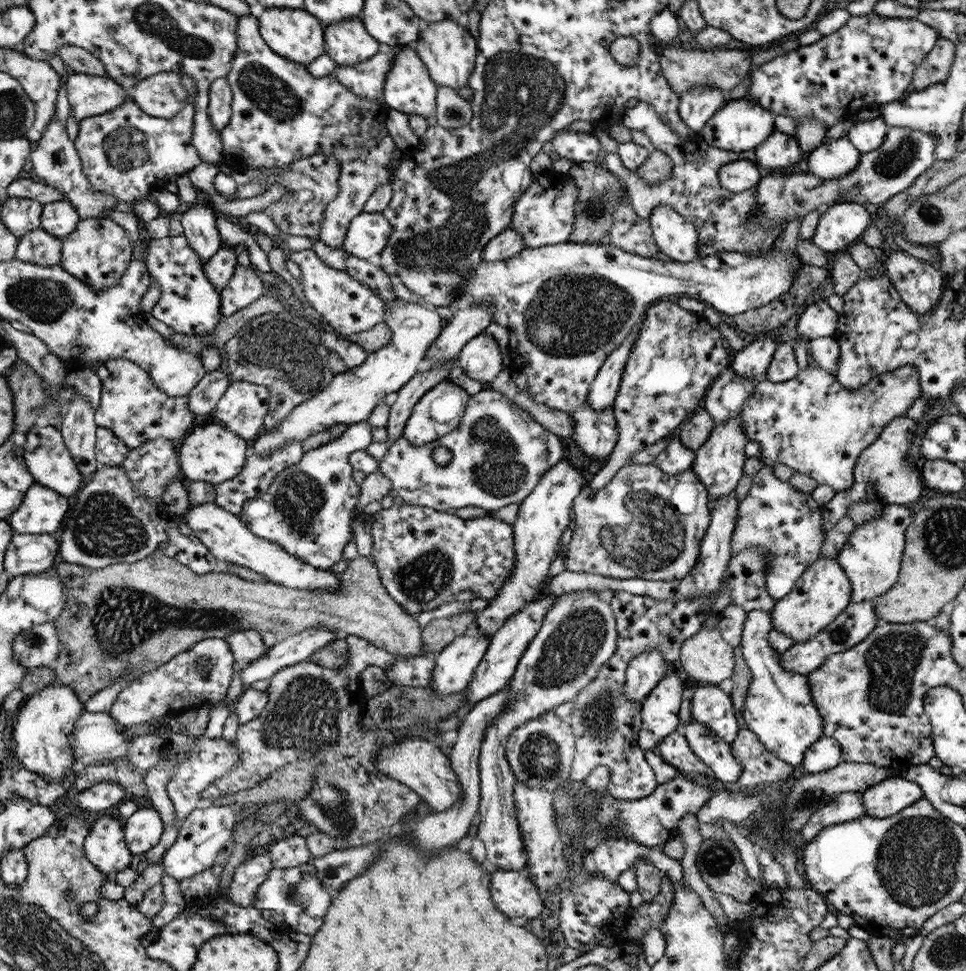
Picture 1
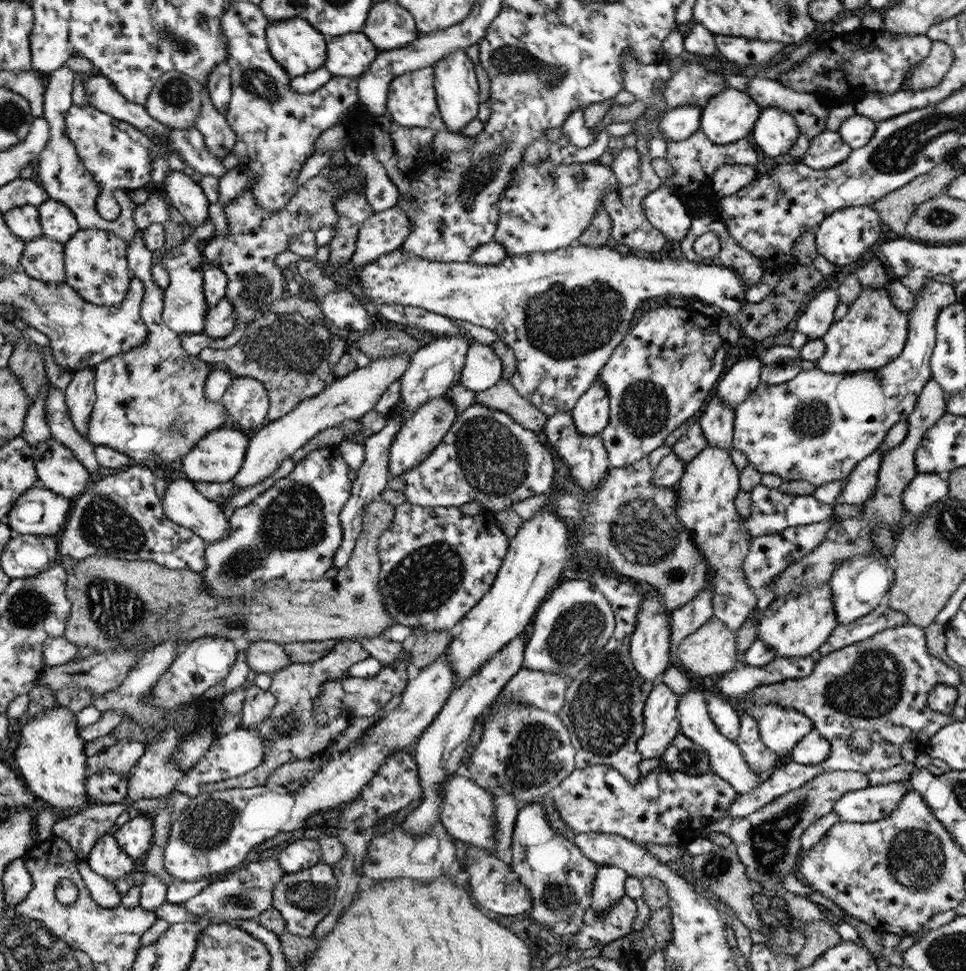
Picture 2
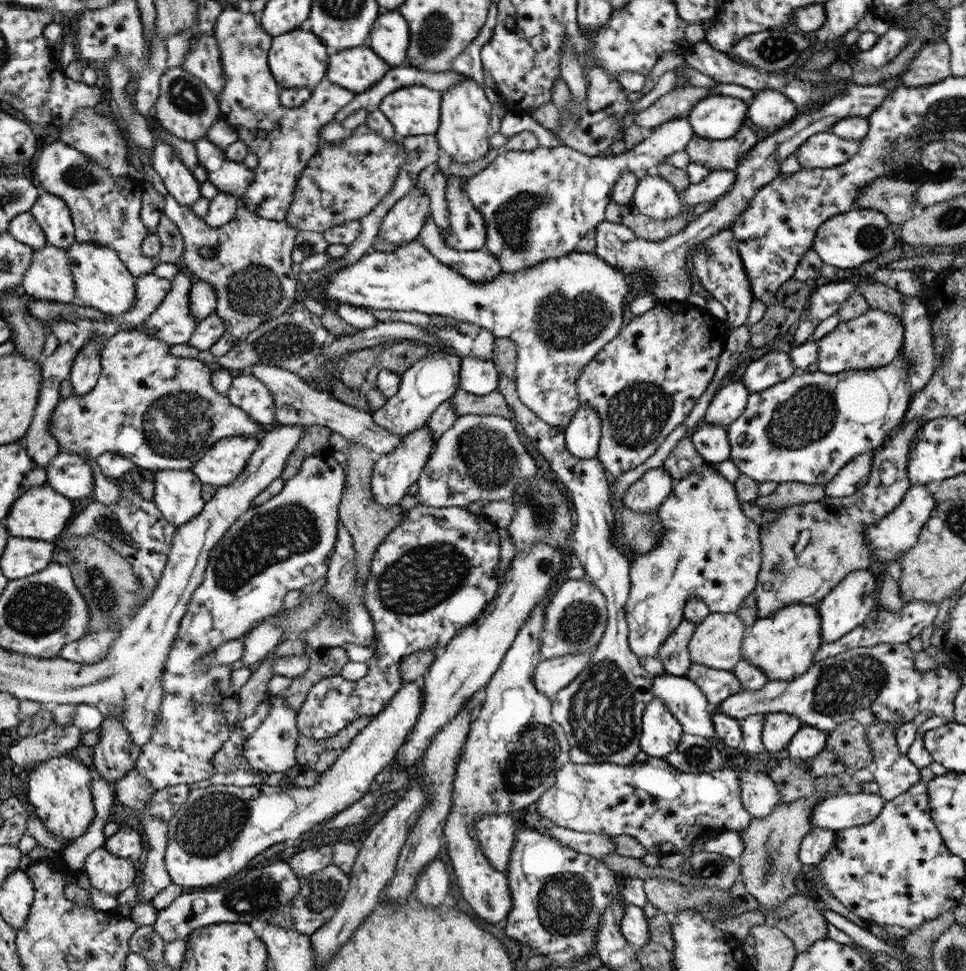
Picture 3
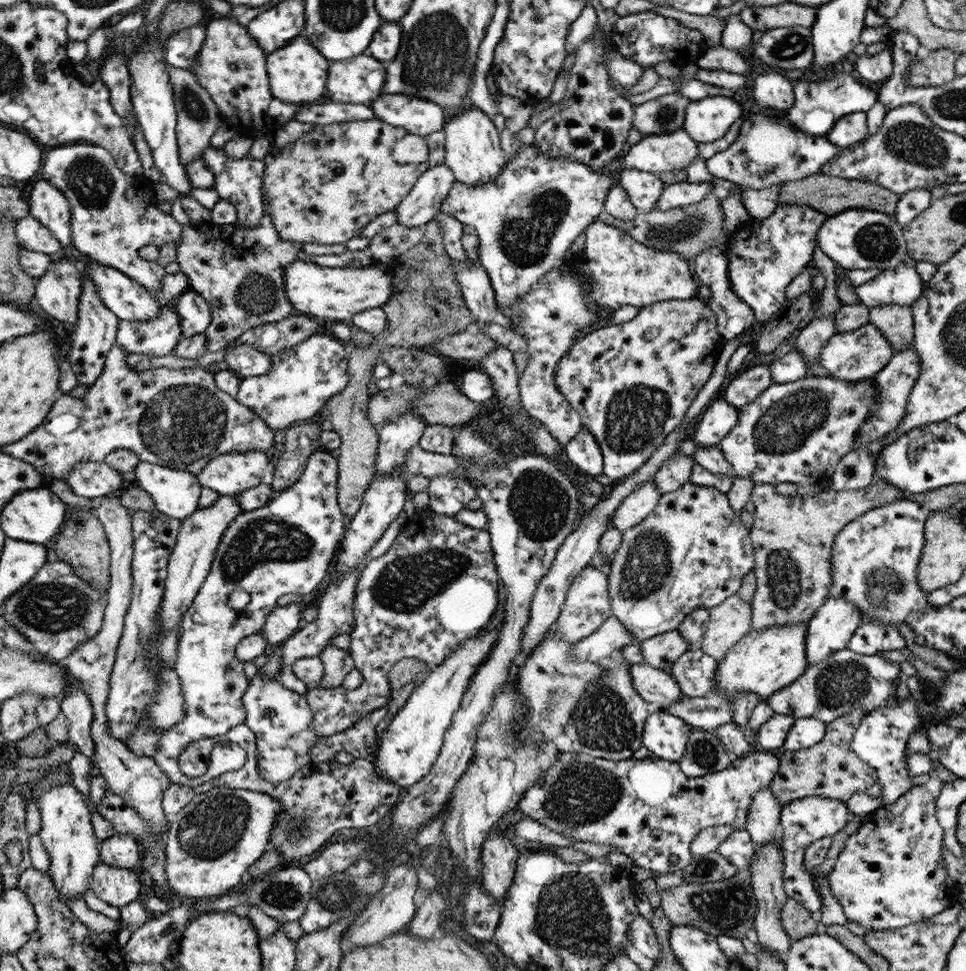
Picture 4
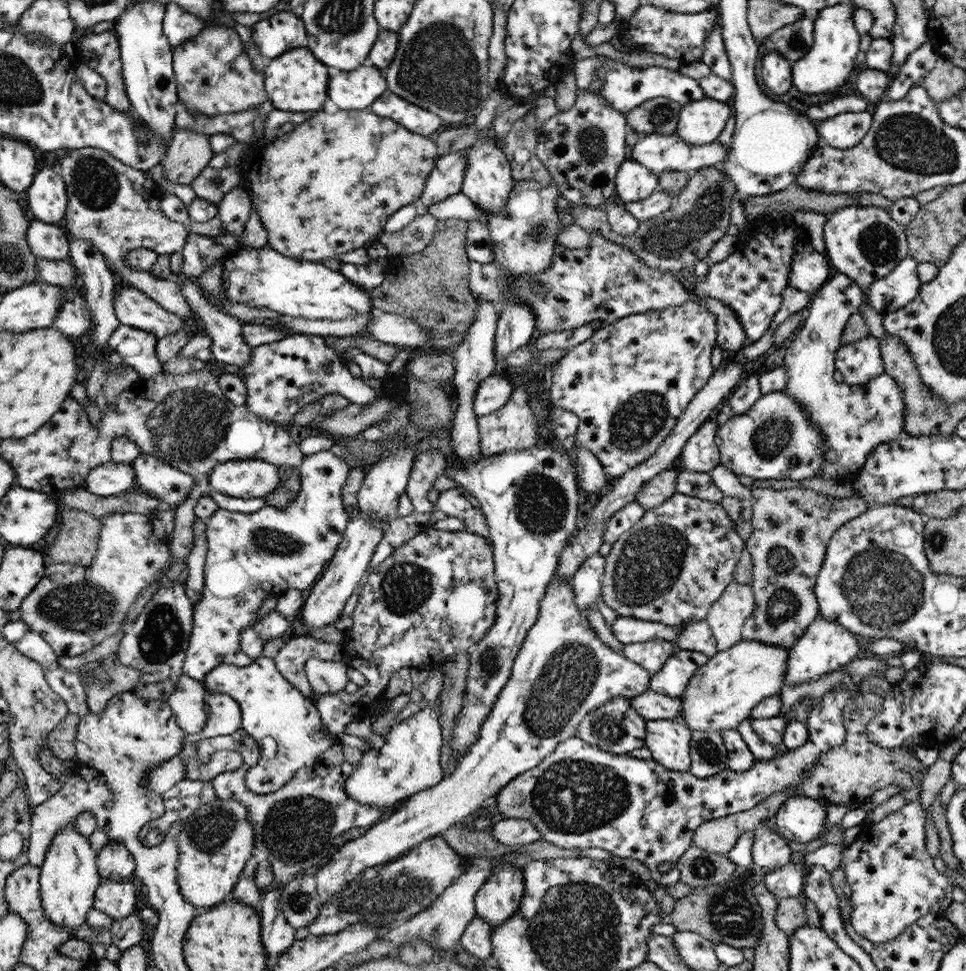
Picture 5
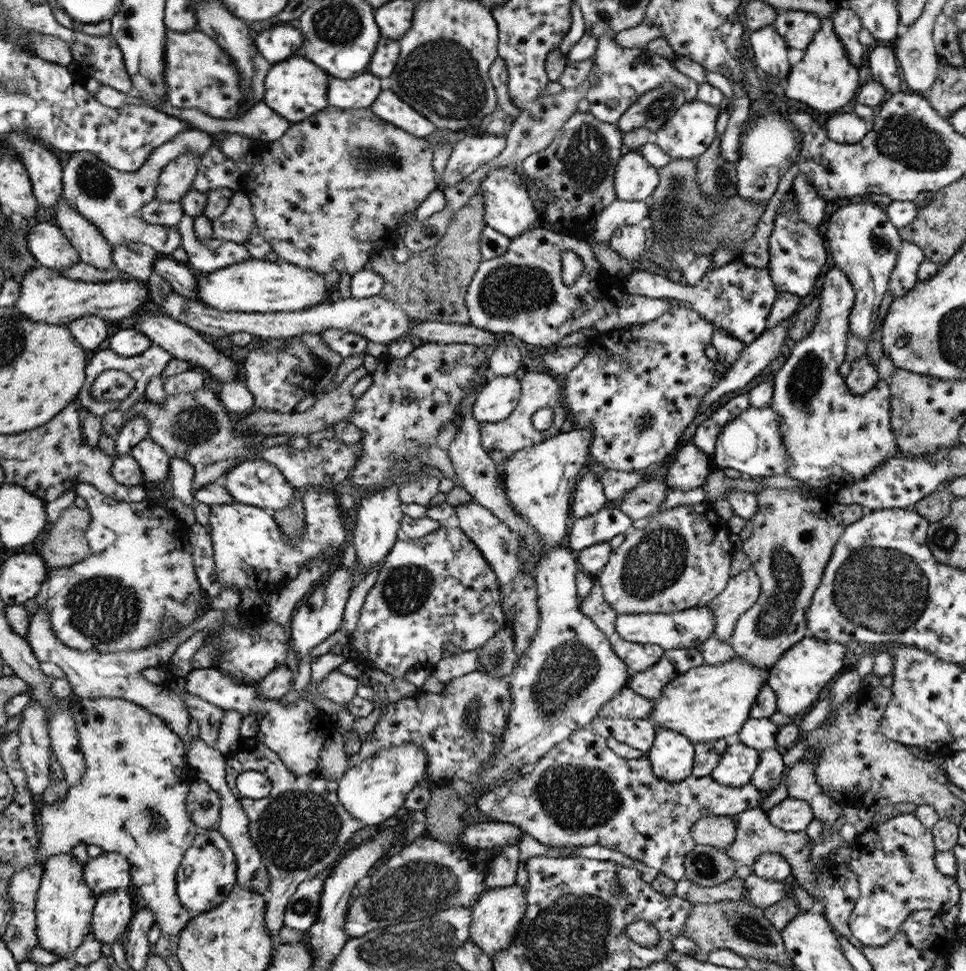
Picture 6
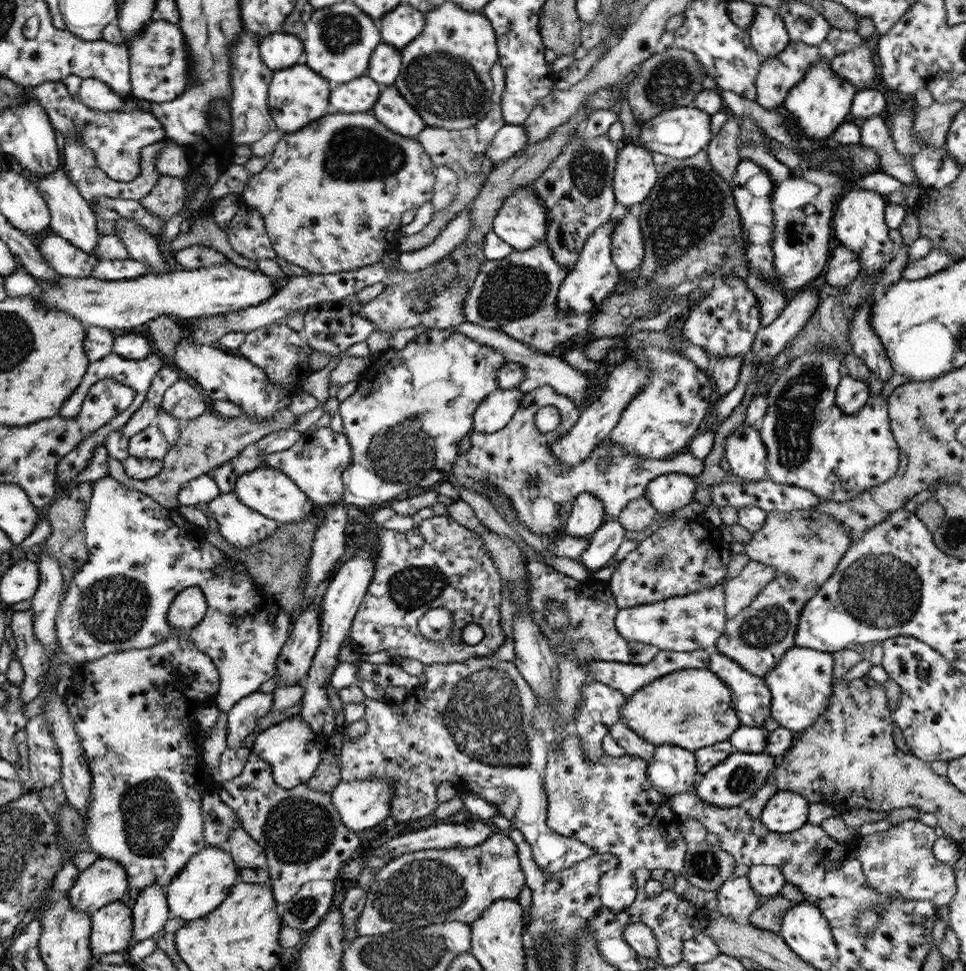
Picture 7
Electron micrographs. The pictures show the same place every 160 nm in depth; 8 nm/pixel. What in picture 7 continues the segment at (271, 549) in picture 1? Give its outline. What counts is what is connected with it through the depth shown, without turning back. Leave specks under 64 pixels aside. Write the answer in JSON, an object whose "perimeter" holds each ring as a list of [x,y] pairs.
{"perimeter":[[[155,423],[129,439],[129,457],[163,459],[169,450],[168,444],[168,439]]]}

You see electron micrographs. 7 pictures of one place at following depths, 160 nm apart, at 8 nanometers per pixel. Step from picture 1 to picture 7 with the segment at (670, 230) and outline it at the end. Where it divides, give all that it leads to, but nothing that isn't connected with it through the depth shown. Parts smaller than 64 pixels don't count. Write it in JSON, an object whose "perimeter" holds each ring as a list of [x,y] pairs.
{"perimeter":[[[622,144],[617,156],[617,174],[613,177],[613,192],[618,203],[627,208],[637,208],[656,187],[656,166],[650,150],[640,144]]]}

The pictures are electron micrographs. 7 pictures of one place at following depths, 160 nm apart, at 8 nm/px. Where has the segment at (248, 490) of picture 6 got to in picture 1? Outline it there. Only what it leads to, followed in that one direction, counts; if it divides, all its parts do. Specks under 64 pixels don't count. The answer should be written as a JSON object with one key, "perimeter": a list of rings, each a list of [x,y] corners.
{"perimeter":[[[220,422],[196,424],[184,439],[180,448],[180,459],[185,480],[201,480],[216,485],[241,474],[246,458],[246,439],[225,428]]]}

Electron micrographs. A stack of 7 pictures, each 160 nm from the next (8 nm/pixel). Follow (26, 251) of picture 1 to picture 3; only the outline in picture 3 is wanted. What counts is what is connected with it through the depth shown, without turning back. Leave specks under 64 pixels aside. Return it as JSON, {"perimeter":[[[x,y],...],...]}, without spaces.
{"perimeter":[[[46,244],[34,251],[33,263],[20,288],[26,297],[38,301],[72,303],[77,287],[67,250]]]}

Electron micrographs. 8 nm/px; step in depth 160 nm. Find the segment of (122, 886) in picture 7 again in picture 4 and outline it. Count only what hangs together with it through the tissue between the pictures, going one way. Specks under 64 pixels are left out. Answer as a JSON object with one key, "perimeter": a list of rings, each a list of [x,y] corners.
{"perimeter":[[[116,833],[100,841],[100,862],[116,868],[133,869],[141,862],[141,845],[130,834]]]}

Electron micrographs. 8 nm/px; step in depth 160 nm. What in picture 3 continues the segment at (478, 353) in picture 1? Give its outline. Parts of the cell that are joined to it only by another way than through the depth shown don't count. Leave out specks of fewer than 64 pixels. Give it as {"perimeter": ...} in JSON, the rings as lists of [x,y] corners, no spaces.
{"perimeter":[[[469,356],[461,360],[459,377],[460,389],[476,396],[486,396],[497,390],[501,376],[494,361]]]}

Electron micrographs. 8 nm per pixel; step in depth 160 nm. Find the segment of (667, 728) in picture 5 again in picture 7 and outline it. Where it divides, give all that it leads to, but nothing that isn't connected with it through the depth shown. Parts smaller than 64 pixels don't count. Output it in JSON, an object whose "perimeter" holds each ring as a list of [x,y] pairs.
{"perimeter":[[[672,744],[657,746],[653,758],[648,761],[648,779],[654,789],[660,790],[662,794],[669,794],[670,798],[690,792],[690,788],[699,779],[696,752]]]}

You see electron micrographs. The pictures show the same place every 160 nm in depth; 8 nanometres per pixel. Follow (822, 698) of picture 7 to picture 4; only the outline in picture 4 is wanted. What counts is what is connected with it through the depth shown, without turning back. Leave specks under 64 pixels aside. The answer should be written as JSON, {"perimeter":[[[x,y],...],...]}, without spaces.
{"perimeter":[[[829,596],[807,623],[808,666],[848,649],[848,643],[861,622],[860,611],[849,600]]]}

